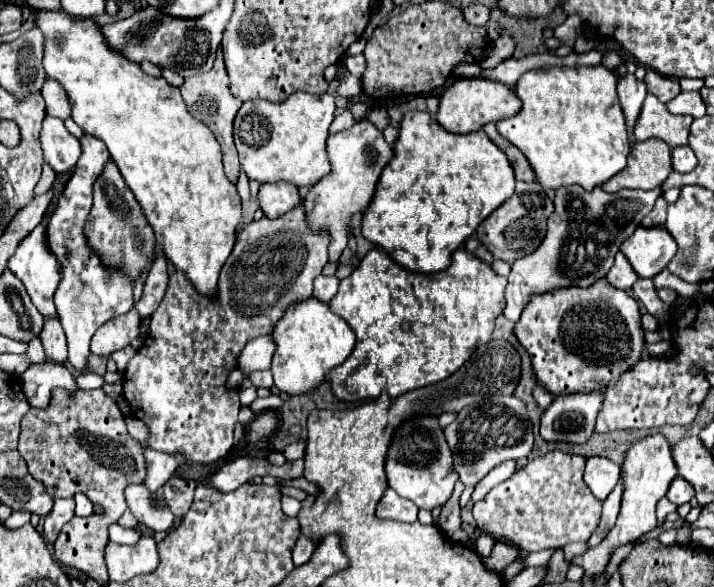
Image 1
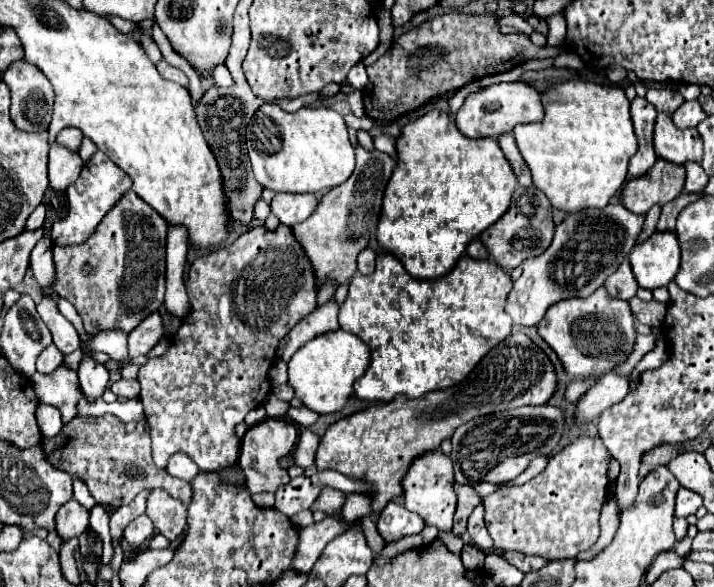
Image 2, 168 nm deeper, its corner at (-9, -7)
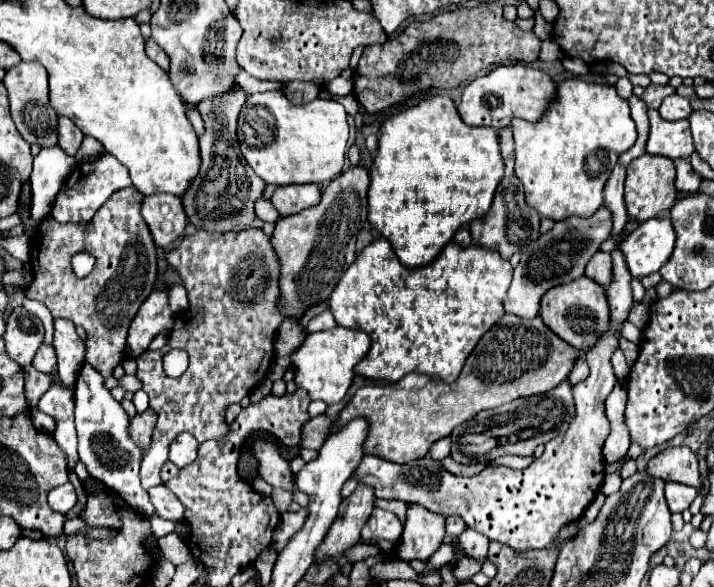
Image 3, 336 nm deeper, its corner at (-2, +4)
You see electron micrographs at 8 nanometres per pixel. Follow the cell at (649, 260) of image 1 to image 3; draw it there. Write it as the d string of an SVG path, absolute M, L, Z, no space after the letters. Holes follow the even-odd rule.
M667 217L643 221L621 245L629 273L637 279L659 271L671 257L675 231Z

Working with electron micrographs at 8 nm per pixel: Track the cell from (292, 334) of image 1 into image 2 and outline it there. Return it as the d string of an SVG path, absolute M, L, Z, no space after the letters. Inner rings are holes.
M338 330L322 334L302 346L288 362L288 384L294 388L296 398L318 414L338 412L352 396L352 384L366 372L370 364L370 348L358 336Z

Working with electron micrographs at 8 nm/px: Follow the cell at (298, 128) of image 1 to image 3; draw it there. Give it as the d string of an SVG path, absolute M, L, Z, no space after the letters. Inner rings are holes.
M265 91L249 95L237 125L239 149L251 169L273 185L293 183L329 183L343 171L347 151L347 113L343 105L327 99L313 99L305 105L293 105L283 91Z

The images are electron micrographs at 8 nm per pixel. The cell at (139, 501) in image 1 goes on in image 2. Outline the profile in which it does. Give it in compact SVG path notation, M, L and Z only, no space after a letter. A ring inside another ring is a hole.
M154 490L148 496L148 518L154 522L156 530L168 540L176 540L186 528L186 506L180 500L174 500L164 490Z

